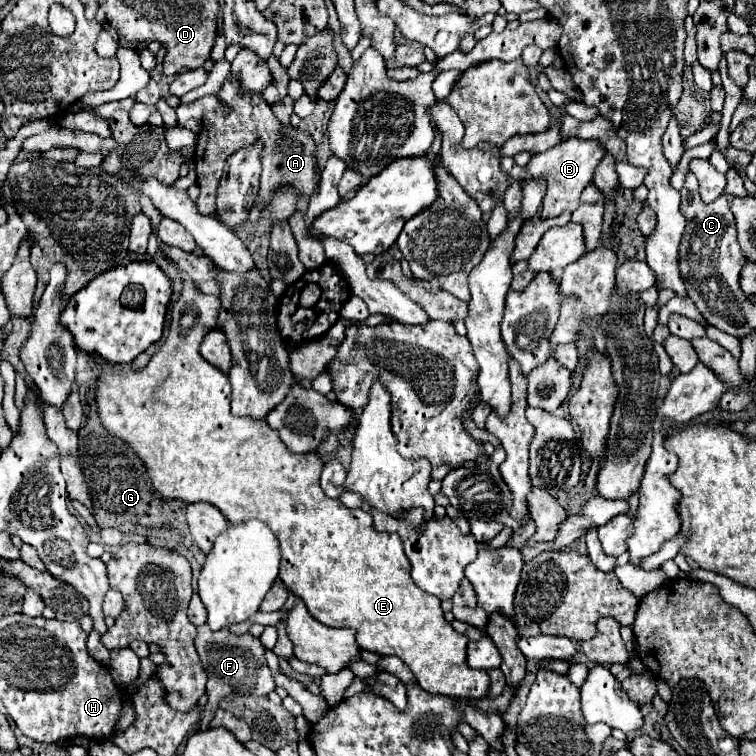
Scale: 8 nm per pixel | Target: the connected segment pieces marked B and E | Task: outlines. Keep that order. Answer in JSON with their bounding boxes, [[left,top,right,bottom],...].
[[526,138,606,218],[90,274,488,700]]

